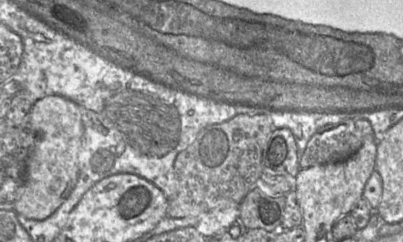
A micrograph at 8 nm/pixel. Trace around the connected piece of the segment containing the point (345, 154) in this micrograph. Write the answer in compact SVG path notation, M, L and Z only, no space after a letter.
M363 119L326 125L309 139L299 158L299 167L307 169L343 161L358 151L367 135L373 135L373 130Z

